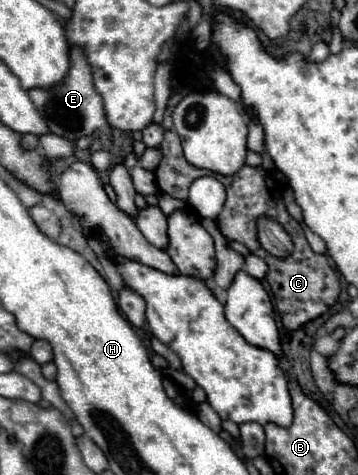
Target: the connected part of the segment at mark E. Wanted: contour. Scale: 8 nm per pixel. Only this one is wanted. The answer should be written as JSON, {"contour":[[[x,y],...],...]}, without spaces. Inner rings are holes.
{"contour":[[[71,46],[69,62],[71,62],[69,72],[59,84],[51,86],[51,88],[31,88],[27,94],[33,100],[37,112],[41,114],[41,118],[45,120],[49,132],[59,134],[59,136],[75,142],[83,136],[89,136],[93,130],[101,130],[99,140],[95,140],[91,144],[91,152],[99,150],[99,148],[109,150],[111,148],[111,140],[109,140],[111,138],[111,126],[105,120],[103,102],[101,102],[101,96],[97,94],[97,90],[93,86],[93,76],[91,76],[89,62],[85,58],[83,50],[77,50],[77,46]]]}

